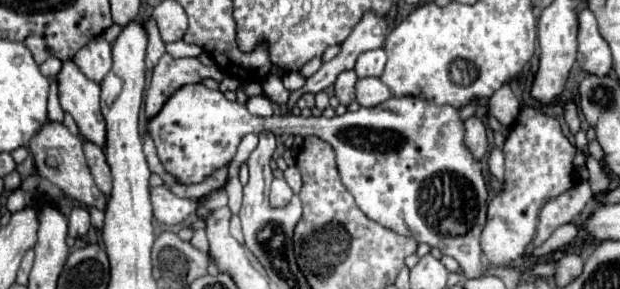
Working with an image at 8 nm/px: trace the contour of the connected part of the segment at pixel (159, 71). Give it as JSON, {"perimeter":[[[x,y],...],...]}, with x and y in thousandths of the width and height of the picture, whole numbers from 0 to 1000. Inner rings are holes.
{"perimeter":[[[266,183],[247,239],[247,266],[234,329],[237,412],[247,412],[289,301],[327,287],[331,273],[347,273],[356,287],[360,266],[363,260],[347,225],[334,232],[321,204],[279,204]]]}

